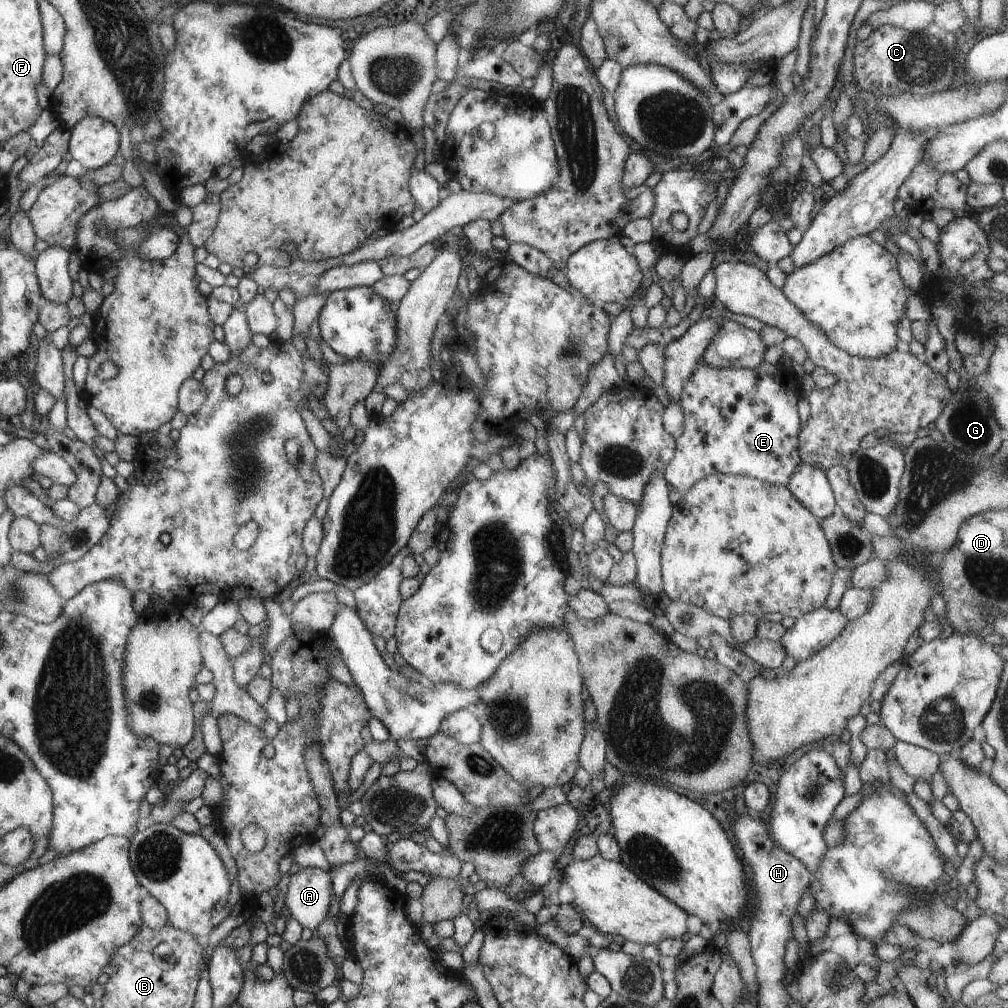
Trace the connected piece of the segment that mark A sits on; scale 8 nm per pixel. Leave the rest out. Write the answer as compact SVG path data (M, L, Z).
M305 867L290 877L284 906L304 928L313 931L328 916L333 902L331 876L318 867Z

